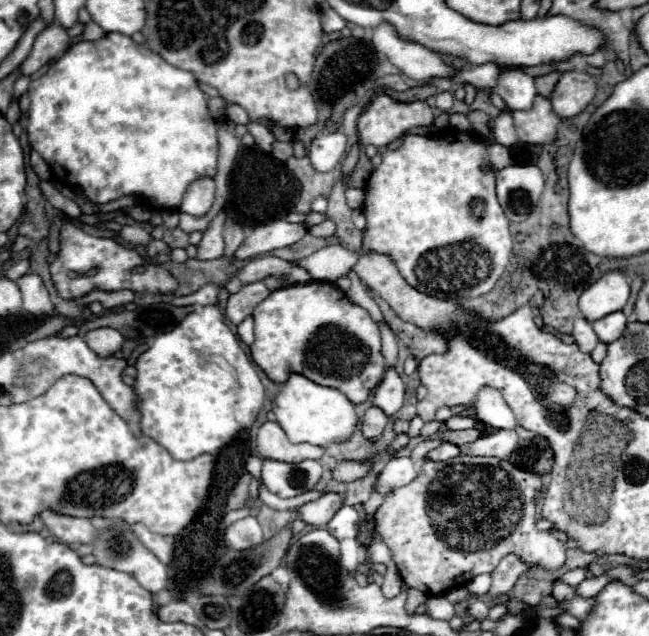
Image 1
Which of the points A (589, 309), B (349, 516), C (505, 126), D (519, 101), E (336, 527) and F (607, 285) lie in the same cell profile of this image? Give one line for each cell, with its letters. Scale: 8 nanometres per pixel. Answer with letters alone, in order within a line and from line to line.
A F
B E
C
D

